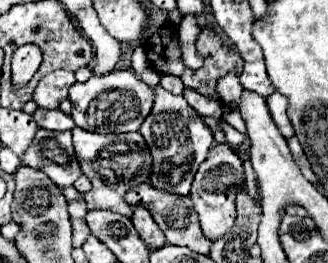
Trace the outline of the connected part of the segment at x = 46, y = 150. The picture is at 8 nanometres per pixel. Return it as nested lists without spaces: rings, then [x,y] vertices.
[[[38,128],[32,144],[20,156],[22,164],[28,168],[42,170],[52,178],[60,188],[72,186],[80,172],[76,156],[72,152],[72,134],[70,132],[50,132]]]

